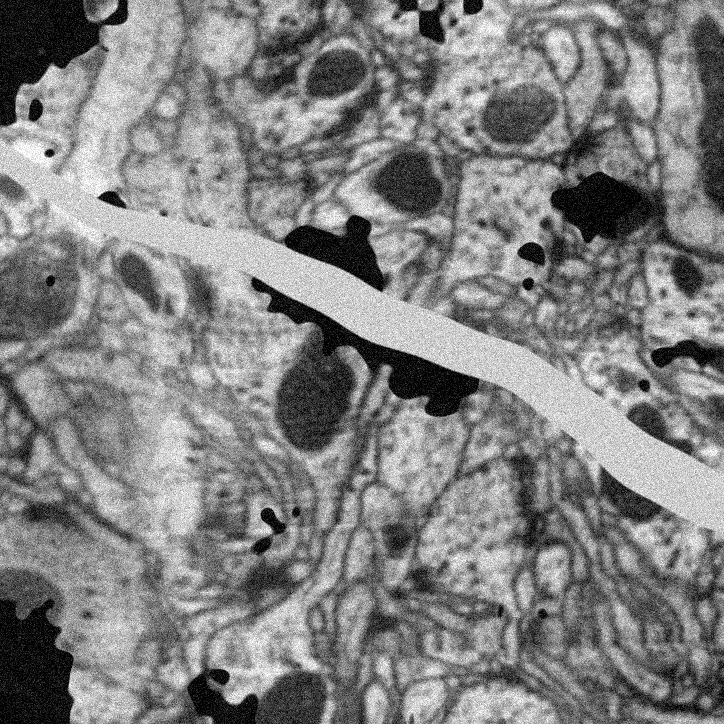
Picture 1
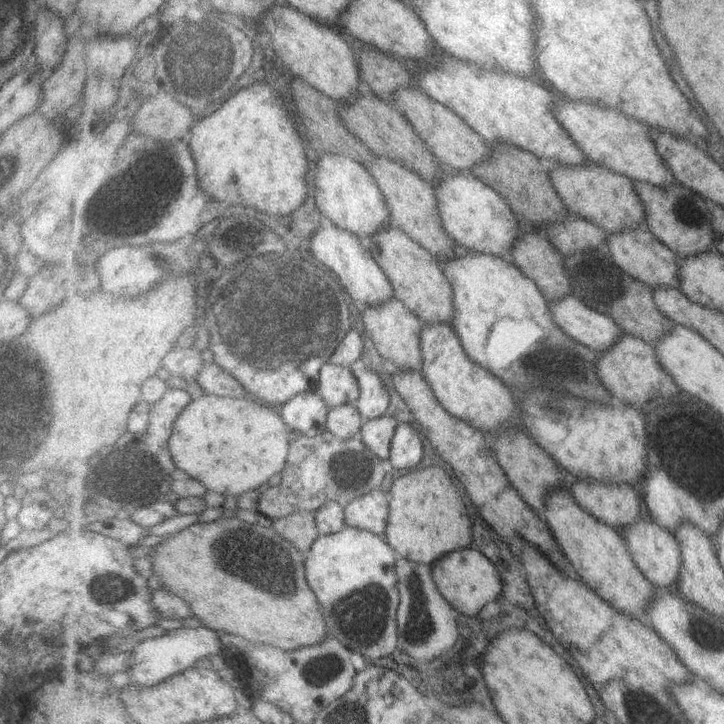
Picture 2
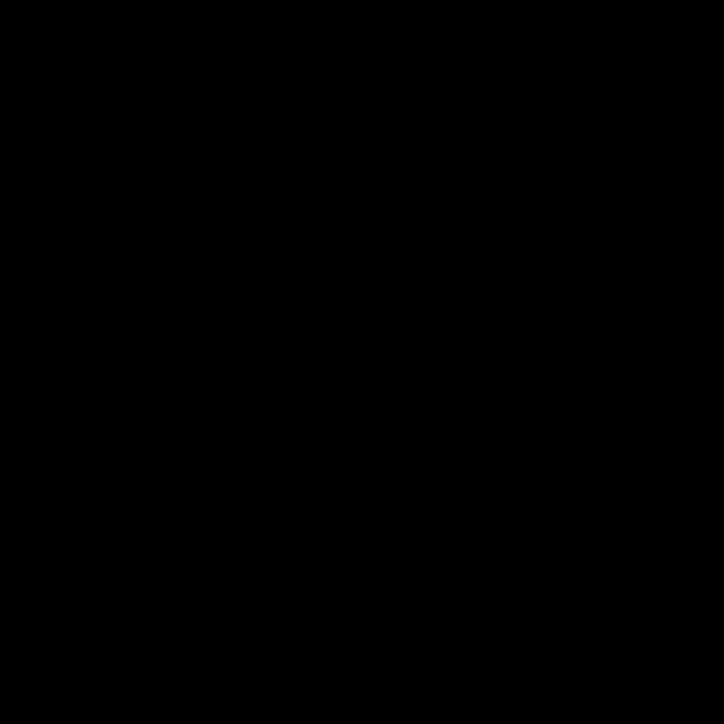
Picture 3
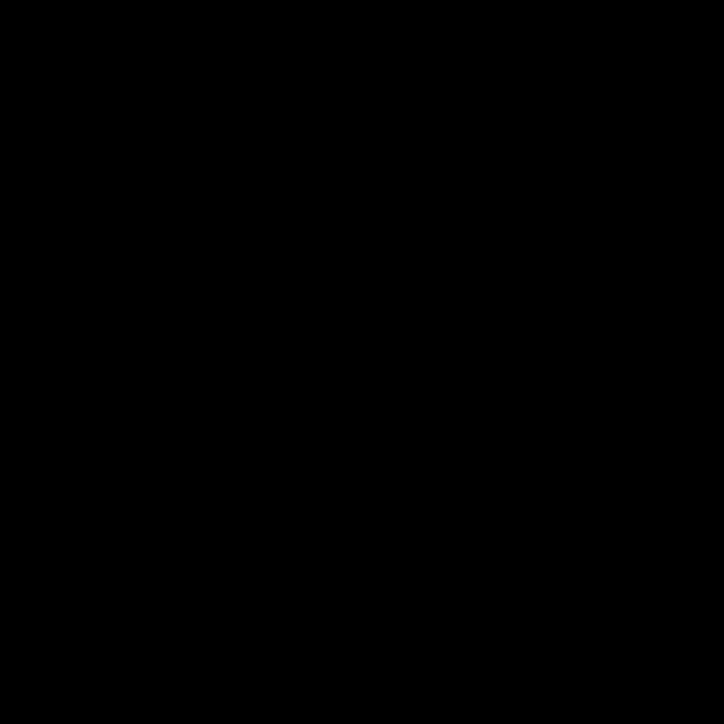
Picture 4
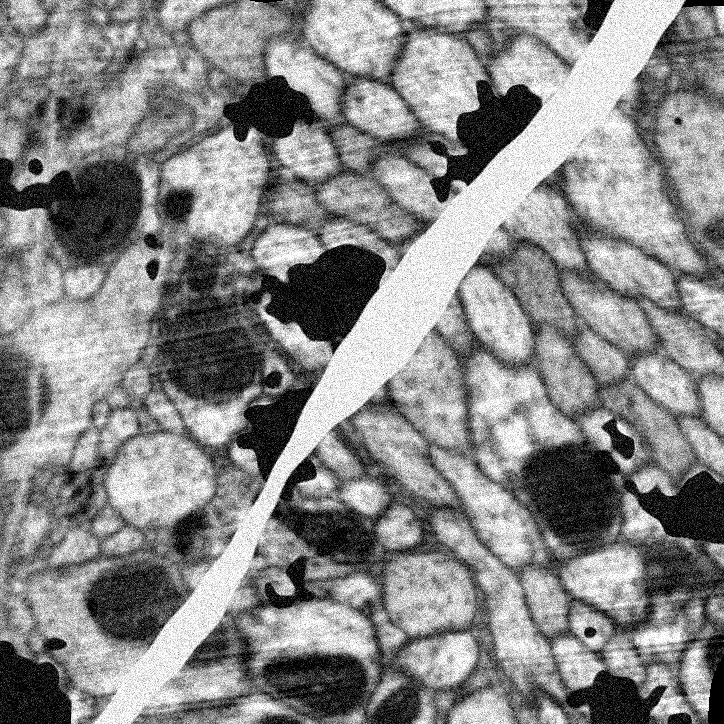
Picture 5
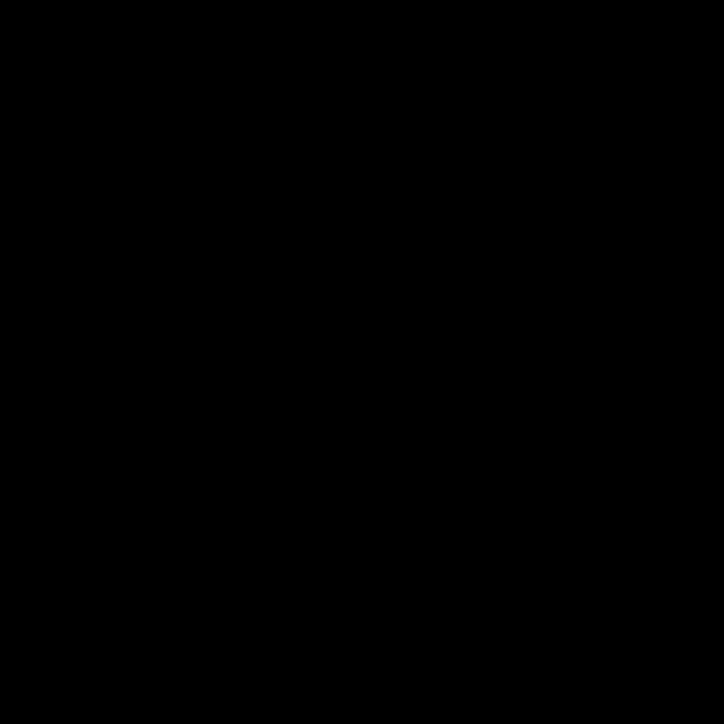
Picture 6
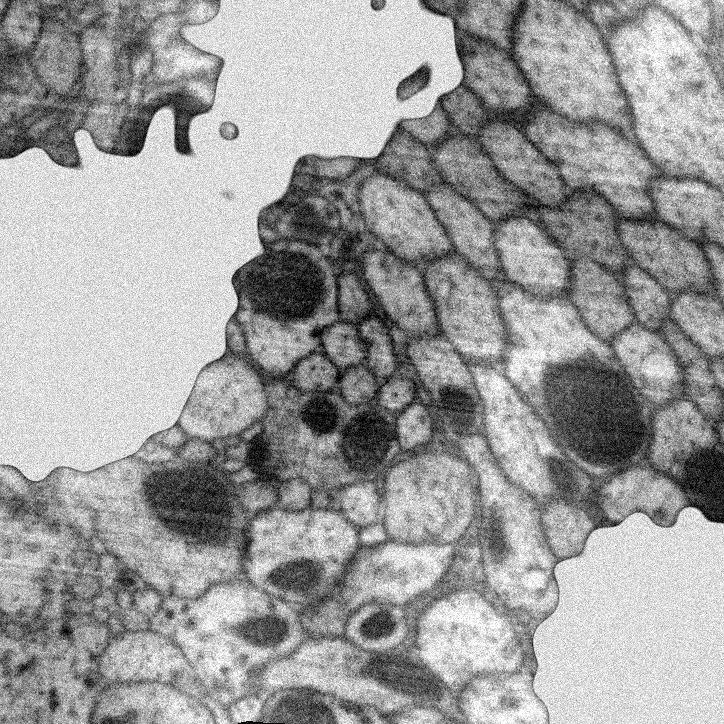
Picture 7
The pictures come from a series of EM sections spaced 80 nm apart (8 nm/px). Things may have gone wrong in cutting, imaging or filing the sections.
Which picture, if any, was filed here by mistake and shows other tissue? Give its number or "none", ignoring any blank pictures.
1

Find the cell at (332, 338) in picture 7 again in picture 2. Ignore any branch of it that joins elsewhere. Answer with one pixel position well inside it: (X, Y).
(339, 385)

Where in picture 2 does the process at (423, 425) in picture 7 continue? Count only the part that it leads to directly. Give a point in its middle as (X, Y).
(407, 449)

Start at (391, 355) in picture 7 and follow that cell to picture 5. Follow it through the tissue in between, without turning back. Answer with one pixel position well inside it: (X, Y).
(338, 454)

